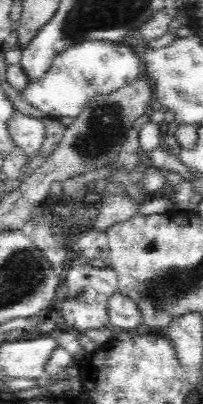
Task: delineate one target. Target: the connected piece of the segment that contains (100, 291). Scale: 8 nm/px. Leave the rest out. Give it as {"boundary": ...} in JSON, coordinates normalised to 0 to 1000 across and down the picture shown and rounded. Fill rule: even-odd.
{"boundary":[[[350,653],[315,686],[335,703],[335,735],[310,745],[300,762],[310,797],[335,809],[404,824],[532,804],[522,738],[576,718],[576,681],[557,663],[547,658],[478,663],[443,656]]]}

